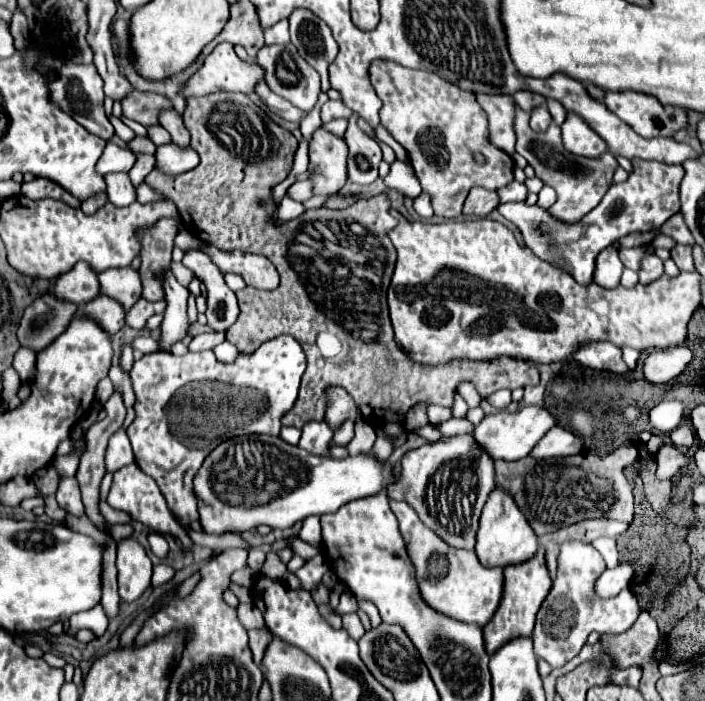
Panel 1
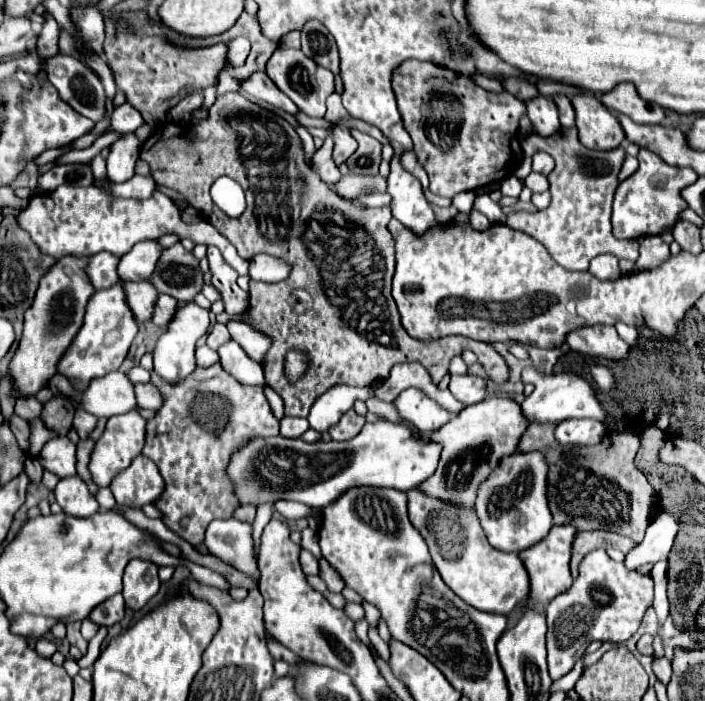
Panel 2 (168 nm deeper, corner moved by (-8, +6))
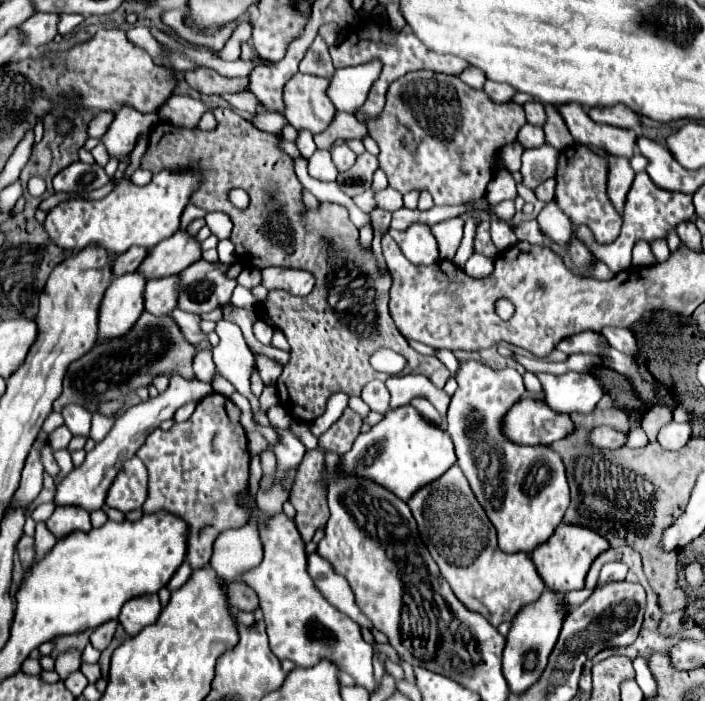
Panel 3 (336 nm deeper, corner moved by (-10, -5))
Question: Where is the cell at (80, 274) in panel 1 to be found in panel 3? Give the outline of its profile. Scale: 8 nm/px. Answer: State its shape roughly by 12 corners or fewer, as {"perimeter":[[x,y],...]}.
{"perimeter":[[134,246],[114,260],[114,278],[134,272],[148,248]]}

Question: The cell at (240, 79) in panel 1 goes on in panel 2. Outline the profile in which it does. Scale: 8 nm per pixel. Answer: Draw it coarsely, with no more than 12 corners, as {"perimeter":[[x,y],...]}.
{"perimeter":[[118,25],[104,49],[150,127],[218,85],[228,45],[178,49]]}

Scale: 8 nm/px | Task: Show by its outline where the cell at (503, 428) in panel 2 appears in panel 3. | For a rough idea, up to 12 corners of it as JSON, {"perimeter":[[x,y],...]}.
{"perimeter":[[522,398],[502,426],[526,446],[552,444],[574,430],[568,414]]}

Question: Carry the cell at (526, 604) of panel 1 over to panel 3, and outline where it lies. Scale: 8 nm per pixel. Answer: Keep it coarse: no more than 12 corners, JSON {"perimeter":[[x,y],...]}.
{"perimeter":[[560,522],[532,550],[546,588],[582,590],[608,540]]}

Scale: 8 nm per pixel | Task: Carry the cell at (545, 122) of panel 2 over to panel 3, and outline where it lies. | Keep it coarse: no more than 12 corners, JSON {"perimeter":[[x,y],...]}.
{"perimeter":[[530,100],[524,108],[526,118],[534,126],[546,120],[544,104]]}

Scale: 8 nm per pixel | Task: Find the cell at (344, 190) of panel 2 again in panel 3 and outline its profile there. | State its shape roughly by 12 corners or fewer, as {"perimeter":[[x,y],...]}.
{"perimeter":[[392,188],[376,192],[376,204],[394,212],[402,208],[402,194]]}

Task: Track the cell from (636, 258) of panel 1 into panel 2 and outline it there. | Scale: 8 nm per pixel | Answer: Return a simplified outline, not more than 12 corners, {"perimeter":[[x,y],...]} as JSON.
{"perimeter":[[576,127],[532,133],[524,155],[556,161],[552,203],[510,213],[570,271],[638,241],[614,239],[612,197],[626,151],[590,151]]}

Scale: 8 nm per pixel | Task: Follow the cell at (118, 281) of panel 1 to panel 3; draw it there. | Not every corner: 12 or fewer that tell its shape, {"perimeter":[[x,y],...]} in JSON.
{"perimeter":[[188,232],[162,240],[138,270],[146,278],[182,272],[202,258]]}

